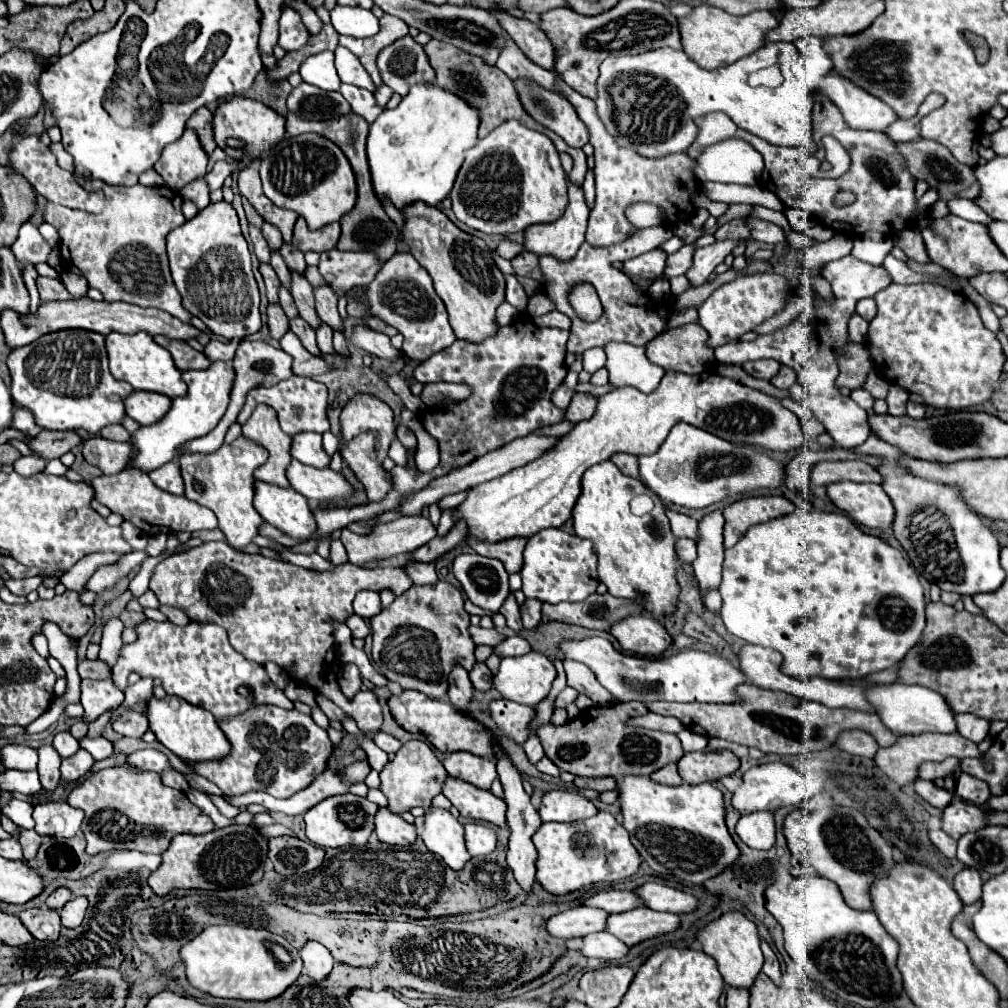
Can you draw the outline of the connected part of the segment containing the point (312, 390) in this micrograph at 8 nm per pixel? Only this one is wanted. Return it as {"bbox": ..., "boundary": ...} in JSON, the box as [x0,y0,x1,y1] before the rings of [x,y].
{"bbox":[238,377,330,437],"boundary":[[[292,377],[286,381],[280,381],[272,387],[256,387],[248,393],[246,397],[246,405],[238,415],[238,423],[244,425],[252,411],[256,409],[256,405],[266,403],[272,405],[278,413],[280,423],[286,423],[286,433],[292,437],[300,431],[316,431],[316,433],[324,433],[330,431],[330,421],[328,421],[328,387],[320,381],[314,381],[310,377]]]}

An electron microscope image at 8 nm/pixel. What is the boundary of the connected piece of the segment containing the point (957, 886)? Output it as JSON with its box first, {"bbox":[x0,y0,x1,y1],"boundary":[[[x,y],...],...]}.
{"bbox":[954,867,982,905],"boundary":[[[966,867],[954,877],[954,891],[962,899],[964,905],[972,905],[980,901],[982,897],[982,879],[978,875],[978,869]]]}

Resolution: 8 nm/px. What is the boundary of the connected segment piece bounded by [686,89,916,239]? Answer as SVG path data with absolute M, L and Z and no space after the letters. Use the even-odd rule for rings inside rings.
M816 89L812 95L814 111L812 111L812 127L814 127L814 143L820 145L824 135L832 135L840 141L840 145L848 151L852 163L850 169L836 179L810 179L804 169L796 163L800 157L800 149L796 147L776 147L732 123L732 119L724 113L710 113L704 119L698 119L700 133L692 147L686 151L692 159L698 159L702 151L710 145L716 145L716 141L724 139L744 139L750 143L762 157L764 157L764 175L760 179L762 187L776 193L778 199L786 207L798 207L806 213L818 217L826 227L840 235L848 235L850 239L860 237L866 231L880 231L884 235L896 235L908 223L912 223L912 215L916 211L916 197L914 197L916 179L910 175L904 167L904 157L896 151L896 143L892 143L884 133L876 131L856 131L850 129L848 123L844 123L844 117L840 115L840 109L820 91ZM840 191L852 191L856 195L856 201L838 207L834 203L836 195Z

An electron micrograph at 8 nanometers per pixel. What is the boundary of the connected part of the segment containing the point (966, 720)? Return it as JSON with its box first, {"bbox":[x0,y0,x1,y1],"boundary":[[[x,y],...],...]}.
{"bbox":[956,713,990,743],"boundary":[[[958,713],[956,725],[958,725],[958,733],[974,743],[980,743],[988,735],[988,727],[990,727],[990,723],[986,719],[980,719],[980,717],[968,715],[968,713]]]}

